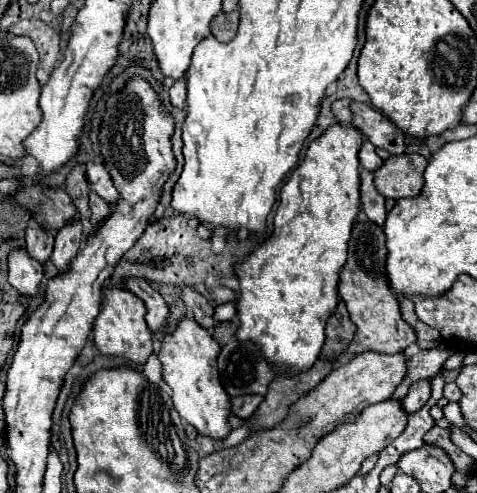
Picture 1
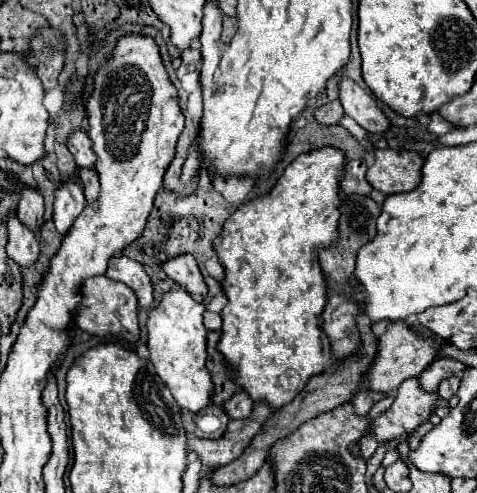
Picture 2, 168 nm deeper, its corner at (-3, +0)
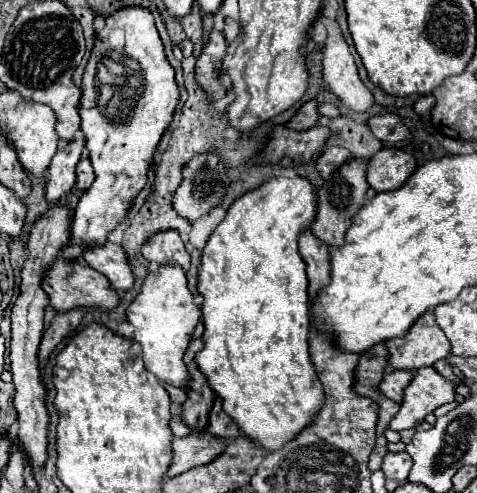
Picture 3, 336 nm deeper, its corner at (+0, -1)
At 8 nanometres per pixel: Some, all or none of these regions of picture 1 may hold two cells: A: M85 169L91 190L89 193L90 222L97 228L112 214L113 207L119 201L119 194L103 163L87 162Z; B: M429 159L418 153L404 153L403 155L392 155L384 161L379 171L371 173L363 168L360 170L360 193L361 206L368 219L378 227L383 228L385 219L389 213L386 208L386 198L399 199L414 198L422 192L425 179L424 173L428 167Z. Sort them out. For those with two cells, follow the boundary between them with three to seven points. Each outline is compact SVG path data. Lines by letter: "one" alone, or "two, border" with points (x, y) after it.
A: two, border (91, 192), (101, 197), (112, 208)
B: two, border (373, 173), (375, 188), (386, 197)

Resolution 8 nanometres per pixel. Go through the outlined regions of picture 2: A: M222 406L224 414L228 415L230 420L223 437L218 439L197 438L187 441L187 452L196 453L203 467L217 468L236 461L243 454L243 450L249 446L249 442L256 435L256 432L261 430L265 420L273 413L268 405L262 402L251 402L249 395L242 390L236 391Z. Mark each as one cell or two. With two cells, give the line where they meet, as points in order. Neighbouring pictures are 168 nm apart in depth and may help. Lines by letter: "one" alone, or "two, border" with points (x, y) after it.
A: two, border (255, 403), (247, 418), (230, 420)

